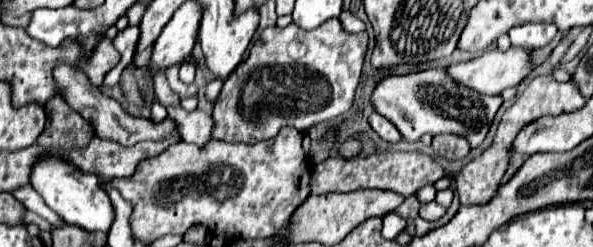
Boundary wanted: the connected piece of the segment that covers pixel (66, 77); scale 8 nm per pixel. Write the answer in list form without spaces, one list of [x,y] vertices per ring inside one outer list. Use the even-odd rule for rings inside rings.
[[[58,65],[54,69],[54,77],[56,77],[56,83],[58,87],[62,89],[64,97],[66,97],[66,103],[72,105],[72,109],[76,109],[78,113],[82,113],[84,119],[92,121],[94,125],[94,133],[98,133],[100,137],[108,137],[108,139],[116,139],[120,141],[122,145],[136,145],[138,141],[144,141],[144,139],[152,139],[152,141],[164,141],[170,133],[178,133],[178,127],[174,121],[170,121],[170,117],[166,117],[164,121],[160,123],[154,123],[150,119],[142,119],[142,117],[132,117],[128,115],[118,101],[102,95],[102,91],[98,87],[94,87],[88,77],[84,77],[84,73],[78,73],[76,69],[68,67],[68,65]]]

